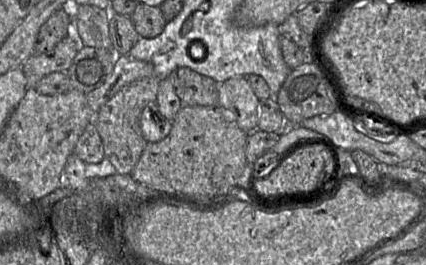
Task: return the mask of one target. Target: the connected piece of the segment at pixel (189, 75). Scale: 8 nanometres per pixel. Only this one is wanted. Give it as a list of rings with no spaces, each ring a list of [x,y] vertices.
[[[187,67],[173,71],[169,79],[182,106],[218,106],[218,83]]]

